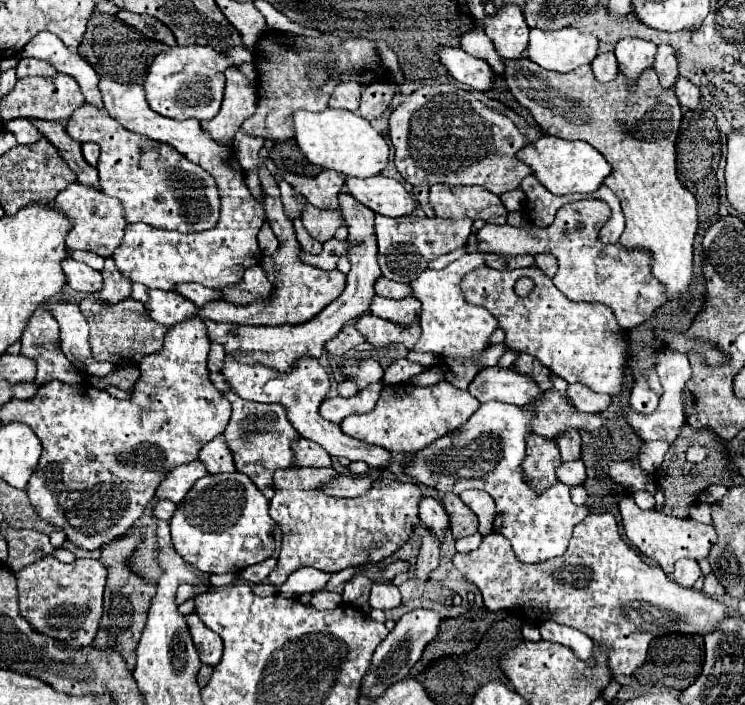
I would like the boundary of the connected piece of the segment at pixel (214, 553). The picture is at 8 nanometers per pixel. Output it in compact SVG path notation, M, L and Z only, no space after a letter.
M239 471L201 477L177 505L169 525L173 549L191 567L209 575L241 573L241 569L269 559L275 551L275 521L269 517L269 501Z

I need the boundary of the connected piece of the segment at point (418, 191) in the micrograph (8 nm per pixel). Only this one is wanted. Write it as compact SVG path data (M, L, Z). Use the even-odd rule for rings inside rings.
M413 187L413 195L419 201L419 205L425 211L425 215L427 217L435 217L435 211L431 209L431 203L429 203L429 187Z

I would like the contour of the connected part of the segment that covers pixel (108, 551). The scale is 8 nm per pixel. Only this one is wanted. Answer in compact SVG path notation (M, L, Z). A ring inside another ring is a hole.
M135 531L129 537L117 539L109 545L105 545L101 549L101 565L107 569L107 587L105 587L105 607L103 607L103 617L99 623L99 633L93 641L93 645L97 649L115 649L127 663L129 673L133 673L135 669L135 649L139 643L139 637L143 633L145 621L147 621L147 611L151 607L151 599L155 597L155 585L147 583L145 579L141 579L139 575L131 573L131 569L127 567L127 561L131 557L131 553L135 551L135 547L141 543L141 533Z

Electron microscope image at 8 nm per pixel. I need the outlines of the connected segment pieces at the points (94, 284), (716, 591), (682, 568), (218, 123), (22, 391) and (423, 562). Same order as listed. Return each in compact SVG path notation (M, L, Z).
M67 257L63 261L63 271L67 277L67 285L73 287L75 291L95 293L95 291L101 291L101 287L103 287L99 271L95 271L83 263L77 263L71 257Z
M711 573L711 575L707 575L707 577L705 577L703 593L707 593L707 595L715 597L715 595L725 595L725 589L723 589L723 585L721 585L721 583L715 579L715 575Z
M679 559L673 571L673 581L677 581L681 587L693 587L693 583L701 577L699 563L695 559Z
M229 67L225 71L225 77L227 85L221 111L217 113L217 117L213 117L211 121L203 121L201 125L215 137L215 141L231 145L241 123L255 113L257 89L247 77L243 77L243 73L237 67Z
M17 383L13 385L13 397L15 399L31 399L37 393L35 383Z
M427 529L421 531L421 549L415 563L415 579L425 581L429 579L429 573L439 565L439 543L429 535Z

